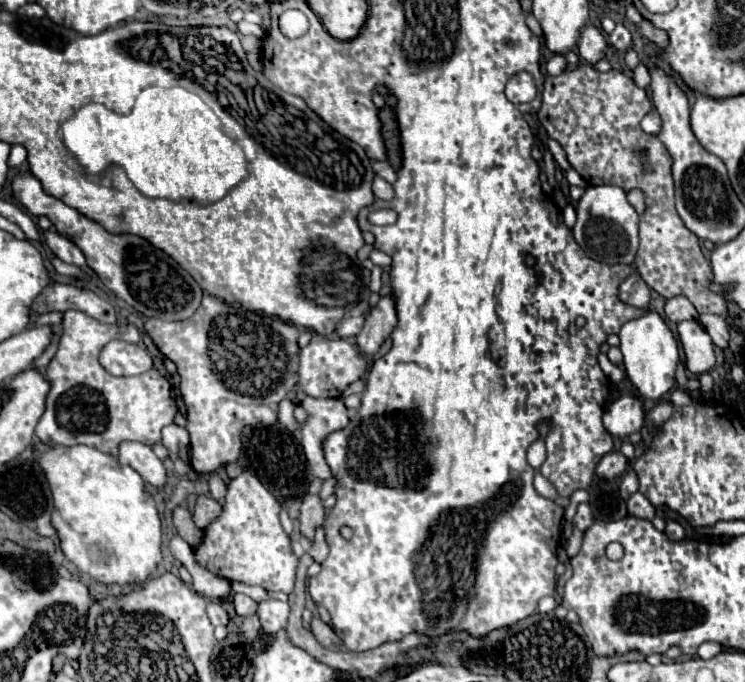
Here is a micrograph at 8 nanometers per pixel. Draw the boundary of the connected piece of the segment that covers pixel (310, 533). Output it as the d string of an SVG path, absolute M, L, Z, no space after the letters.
M308 494L302 502L302 508L300 508L300 532L302 536L306 538L314 538L314 530L318 526L324 524L324 516L326 516L326 510L322 506L322 500L318 494Z

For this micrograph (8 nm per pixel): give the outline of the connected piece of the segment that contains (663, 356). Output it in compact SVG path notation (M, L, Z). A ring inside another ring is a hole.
M648 310L646 316L630 320L620 330L620 350L624 356L624 370L630 378L636 394L658 402L676 386L676 364L678 364L678 342L666 322L654 312Z

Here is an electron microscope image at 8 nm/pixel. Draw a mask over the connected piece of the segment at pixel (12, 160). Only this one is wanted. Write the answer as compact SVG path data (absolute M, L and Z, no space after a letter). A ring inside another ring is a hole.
M20 144L12 146L10 158L8 158L8 166L10 168L20 168L20 166L24 166L24 162L26 162L26 148L20 146Z

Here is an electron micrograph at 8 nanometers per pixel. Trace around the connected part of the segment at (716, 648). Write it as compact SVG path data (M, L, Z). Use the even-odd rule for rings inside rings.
M704 642L700 648L698 648L698 656L700 658L714 658L718 652L722 652L722 646L718 642Z

